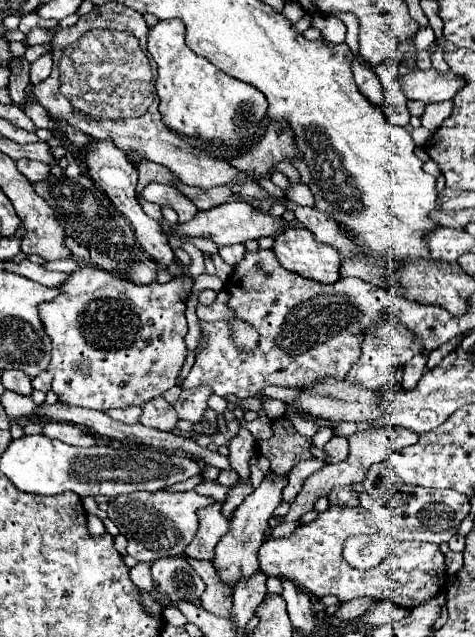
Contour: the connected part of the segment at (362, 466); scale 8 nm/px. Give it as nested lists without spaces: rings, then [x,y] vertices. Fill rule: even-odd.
[[[378,428],[378,432],[356,432],[356,434],[348,436],[348,442],[350,442],[350,454],[348,454],[348,458],[342,460],[342,462],[338,462],[338,464],[326,464],[322,470],[314,472],[304,482],[300,494],[294,498],[294,502],[290,506],[290,512],[280,520],[278,526],[274,526],[274,528],[268,530],[268,536],[272,536],[272,538],[288,538],[288,536],[292,536],[292,532],[298,526],[302,526],[300,518],[314,508],[314,502],[318,498],[326,496],[334,486],[350,486],[354,482],[362,482],[362,478],[366,476],[366,472],[368,472],[368,468],[372,464],[386,460],[396,450],[412,446],[414,442],[418,442],[418,436],[414,436],[414,432],[410,432],[406,428]]]

